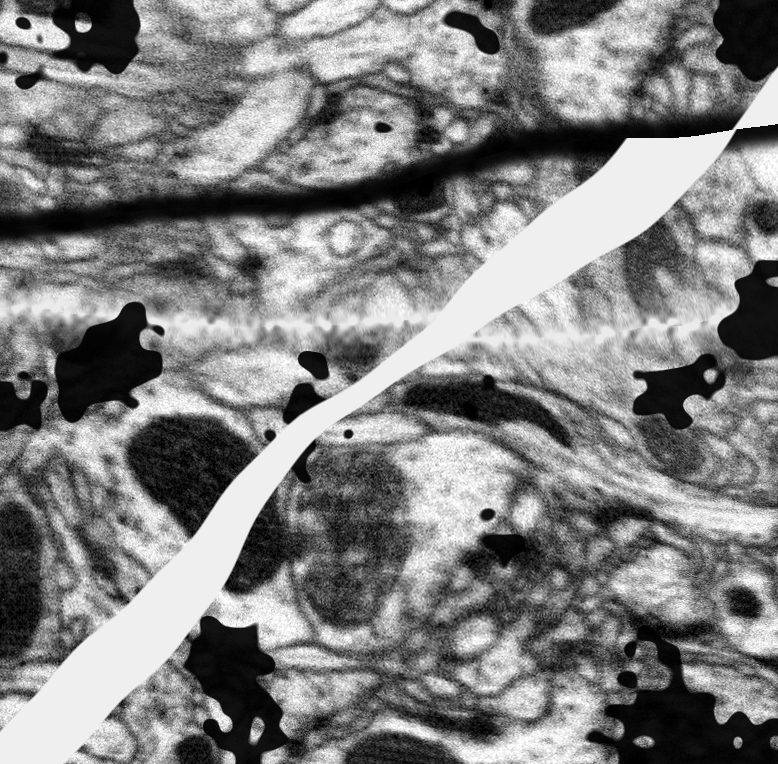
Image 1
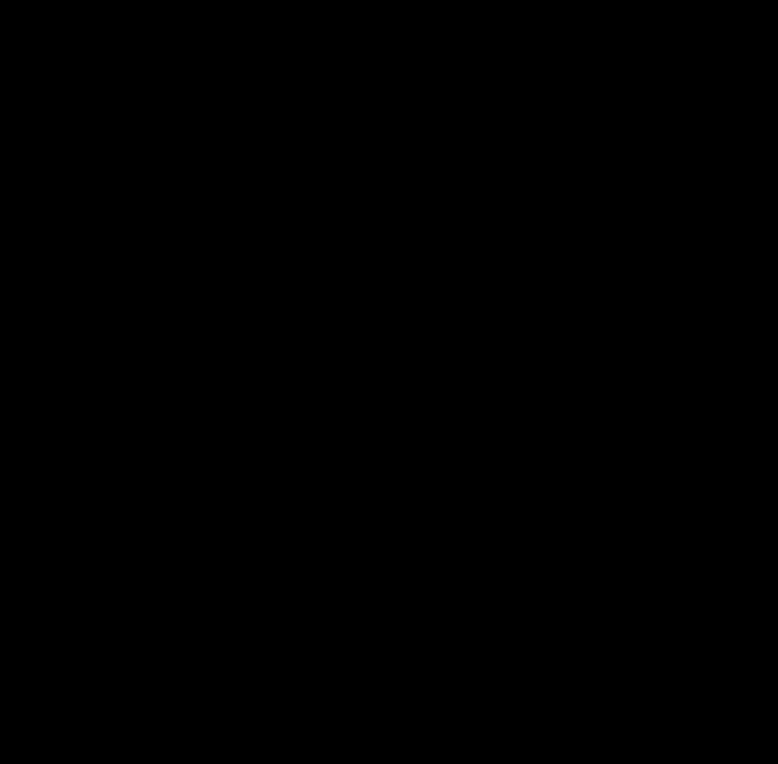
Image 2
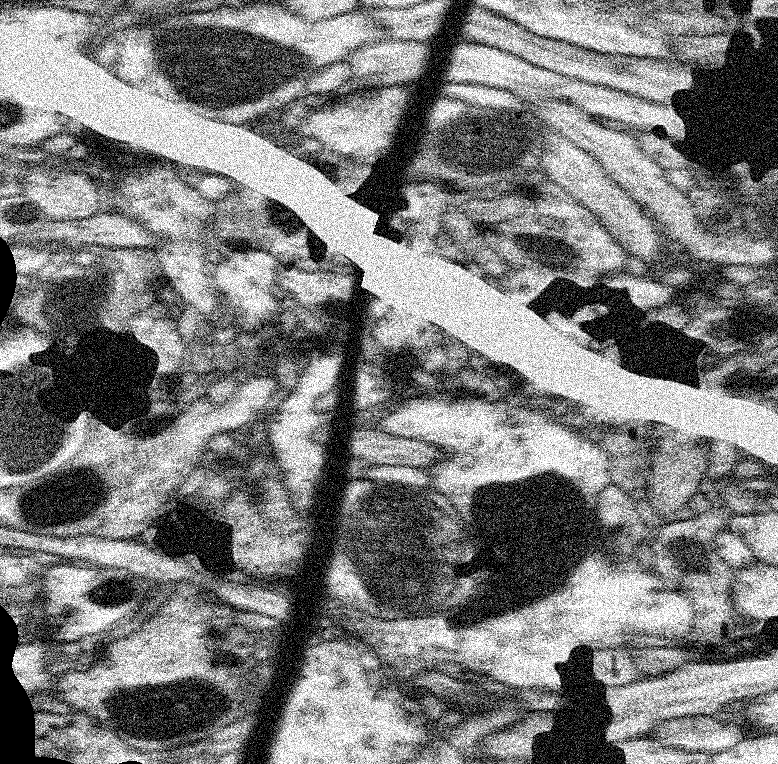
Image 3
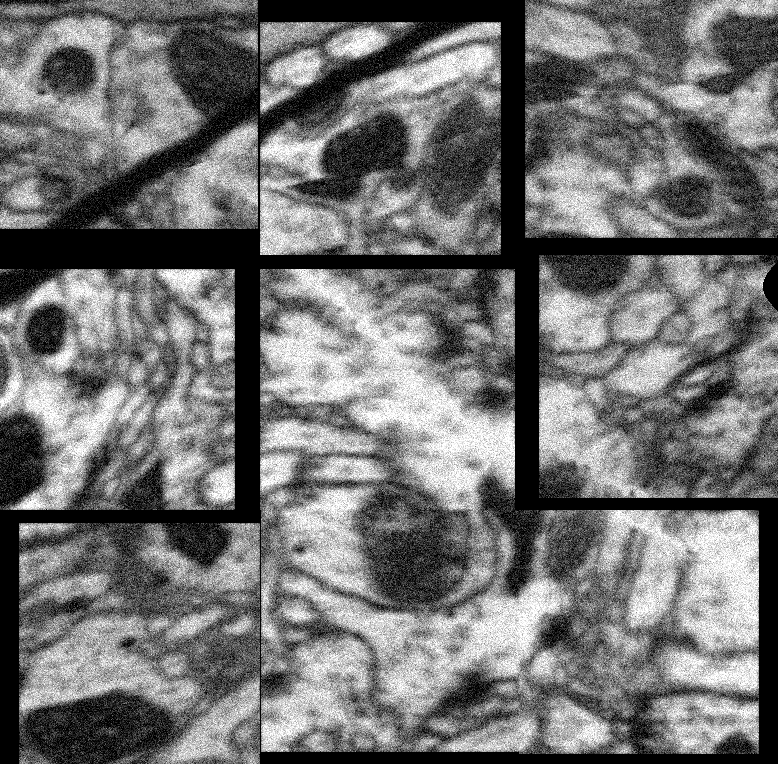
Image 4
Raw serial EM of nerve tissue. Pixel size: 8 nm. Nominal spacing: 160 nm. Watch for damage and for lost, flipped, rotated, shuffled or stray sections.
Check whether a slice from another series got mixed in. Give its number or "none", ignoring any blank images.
none

